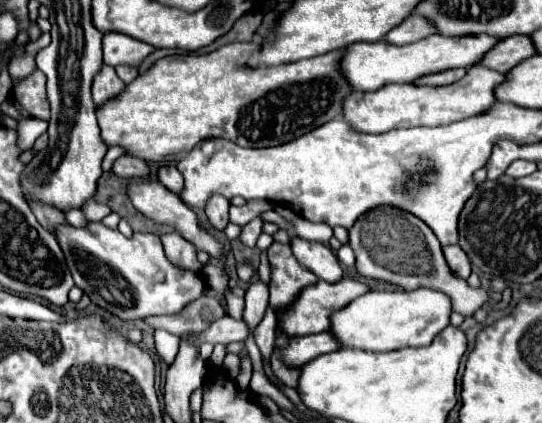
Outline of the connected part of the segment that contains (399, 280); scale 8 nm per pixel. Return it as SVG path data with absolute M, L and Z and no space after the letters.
M375 208L357 220L349 230L349 244L355 250L357 270L367 278L385 280L401 286L403 290L433 288L443 290L453 300L453 310L463 316L473 316L481 306L491 300L489 290L471 288L463 278L453 274L443 258L441 244L425 222L399 208Z

